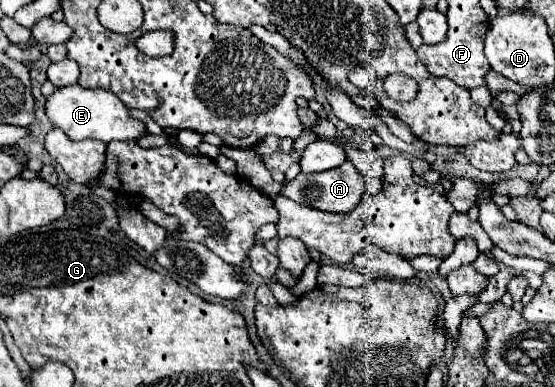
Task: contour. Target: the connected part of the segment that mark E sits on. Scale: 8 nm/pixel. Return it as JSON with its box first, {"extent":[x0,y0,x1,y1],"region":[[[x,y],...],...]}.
{"extent":[46,85,148,141],"region":[[[68,85],[56,89],[46,99],[46,115],[54,127],[60,127],[70,139],[98,139],[98,141],[136,141],[148,135],[148,129],[142,121],[134,119],[128,107],[106,89],[84,89],[80,85]]]}

